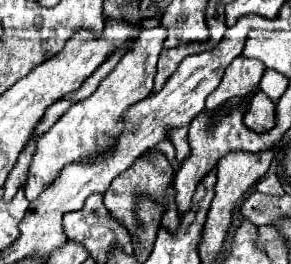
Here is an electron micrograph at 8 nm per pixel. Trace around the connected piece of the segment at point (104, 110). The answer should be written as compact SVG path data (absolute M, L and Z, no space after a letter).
M157 26L155 30L141 30L131 50L123 54L119 64L113 68L107 78L101 80L97 90L87 96L85 100L73 104L53 126L47 134L35 140L35 152L29 166L27 186L25 186L25 198L35 200L39 192L55 180L55 176L61 172L63 166L71 162L83 162L93 160L99 152L109 148L113 144L113 138L121 132L121 116L127 110L127 106L135 104L137 100L143 100L153 90L153 78L155 78L155 66L157 58L163 50L163 42L167 38L167 32L163 26Z

